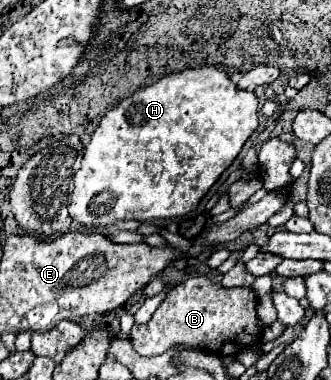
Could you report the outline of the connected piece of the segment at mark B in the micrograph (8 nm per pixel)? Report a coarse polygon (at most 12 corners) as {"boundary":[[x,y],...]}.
{"boundary":[[188,277],[166,293],[134,349],[182,345],[220,357],[266,329],[250,287]]}

